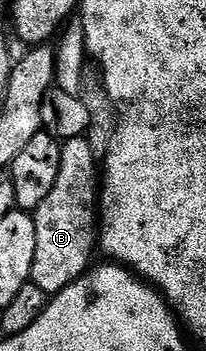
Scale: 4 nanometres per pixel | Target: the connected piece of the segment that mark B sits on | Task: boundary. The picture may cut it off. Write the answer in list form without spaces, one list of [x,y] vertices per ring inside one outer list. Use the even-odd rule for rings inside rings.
[[[85,137],[72,138],[63,143],[61,170],[57,173],[57,182],[53,184],[49,197],[41,201],[41,205],[33,214],[37,225],[37,253],[33,257],[31,282],[47,296],[54,297],[61,294],[69,285],[76,283],[82,275],[87,274],[93,263],[91,254],[96,254],[97,251],[101,214],[101,167],[93,159],[89,141]]]

